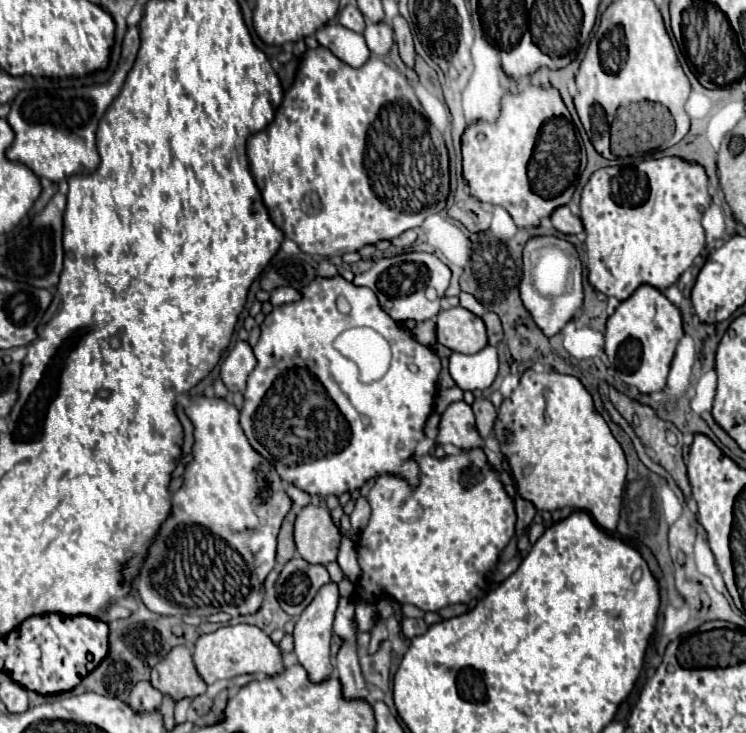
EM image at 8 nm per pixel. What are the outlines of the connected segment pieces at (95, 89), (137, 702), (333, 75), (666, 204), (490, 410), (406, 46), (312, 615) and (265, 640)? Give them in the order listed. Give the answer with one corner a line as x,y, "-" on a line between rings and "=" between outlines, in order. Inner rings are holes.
128,27
122,41
122,57
112,77
100,85
84,87
62,87
58,79
46,79
42,87
20,91
10,103
8,123
12,125
16,139
8,149
8,159
24,163
38,177
50,181
62,181
76,173
92,173
98,167
96,151
96,129
98,121
106,113
106,107
114,101
124,85
128,71
134,65
136,53
140,49
138,27
=
150,681
136,683
128,699
128,705
134,707
136,711
152,711
158,709
160,703
162,703
162,693
156,687
152,687
=
318,45
316,49
306,49
306,53
300,57
300,67
294,77
294,83
284,93
284,99
274,113
274,121
268,127
264,127
262,131
250,135
250,139
246,143
246,155
250,161
250,173
262,193
262,201
270,213
270,219
274,219
276,227
280,227
284,231
284,235
288,239
292,239
308,255
336,257
336,255
344,255
350,251
358,251
360,247
364,247
368,243
378,243
382,239
394,239
408,229
420,227
428,215
440,213
446,207
446,197
450,193
448,149
444,149
442,135
424,117
422,107
420,107
416,93
414,93
412,85
408,83
408,79
400,71
388,67
382,59
378,59
374,55
362,67
354,69
348,63
342,63
330,49
326,49
322,45
-
368,133
372,133
372,157
368,157
=
662,157
662,159
628,159
622,165
614,165
614,167
602,167
598,171
592,173
590,181
584,185
582,189
582,203
580,203
580,217
584,223
584,229
588,233
586,237
586,267
588,267
588,279
594,285
594,289
602,291
606,297
618,297
620,301
628,299
640,285
648,283
654,285
656,289
666,289
672,283
678,281
678,277
692,265
692,261
696,259
696,255
700,255
700,251
704,249
704,229
702,229
702,215
704,209
712,203
710,193
708,193
708,175
704,171
704,167
700,163
688,161
688,159
678,159
678,157
=
476,399
472,403
472,409
474,409
474,415
476,415
476,427
478,427
478,433
480,437
486,437
492,427
494,427
494,419
496,419
496,409
494,405
490,403
490,399
=
396,15
394,23
392,23
392,29
394,29
394,39
398,43
402,61
408,67
414,67
414,43
412,43
412,33
410,33
410,27
408,27
406,19
402,15
=
334,581
326,583
326,587
320,587
318,595
312,599
312,603
302,611
302,615
296,621
294,627
294,655
298,657
300,665
308,671
310,681
320,683
330,677
332,665
330,665
330,639
332,639
332,623
334,623
334,613
338,607
338,585
=
224,625
212,633
200,635
194,647
194,665
200,673
200,677
210,685
218,679
232,679
236,675
244,673
266,673
276,675
282,667
282,653
272,643
272,639
254,625

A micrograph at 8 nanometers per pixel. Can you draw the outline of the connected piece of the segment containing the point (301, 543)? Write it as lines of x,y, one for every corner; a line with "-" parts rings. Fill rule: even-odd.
310,503
298,511
294,523
294,541
302,559
326,565
336,561
342,533
332,521
326,505

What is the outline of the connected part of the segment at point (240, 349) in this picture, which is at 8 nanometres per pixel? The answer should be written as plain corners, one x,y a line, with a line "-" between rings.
238,341
220,365
220,379
230,393
236,393
236,391
242,393
246,389
246,379
254,369
254,365
256,365
256,359
254,359
252,347
246,341

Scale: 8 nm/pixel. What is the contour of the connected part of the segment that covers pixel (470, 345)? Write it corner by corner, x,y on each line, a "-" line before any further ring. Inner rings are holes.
464,307
440,311
436,317
438,343
458,353
478,353
488,345
484,321

